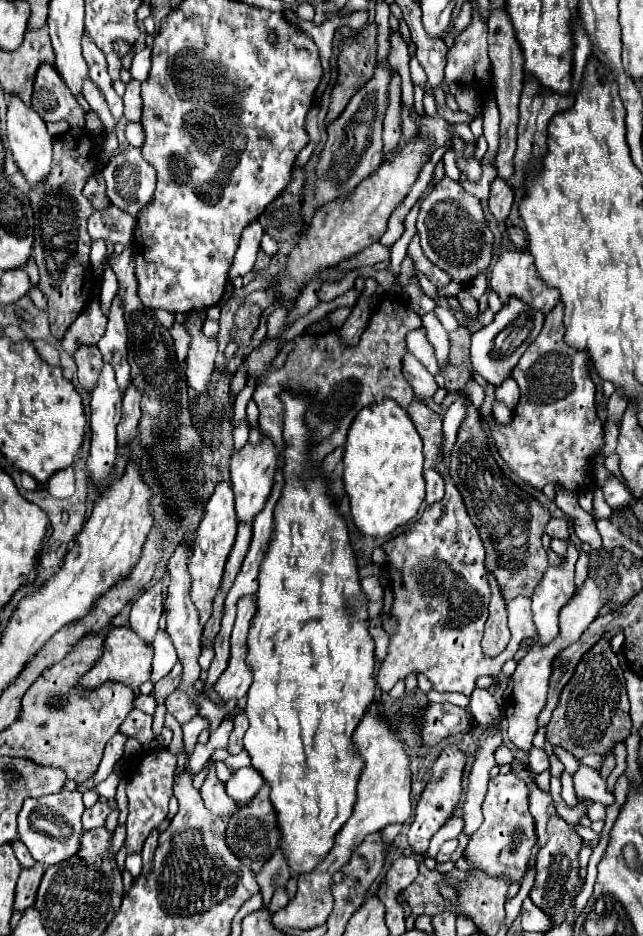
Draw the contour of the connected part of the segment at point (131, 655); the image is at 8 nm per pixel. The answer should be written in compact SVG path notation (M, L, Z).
M112 628L104 640L100 660L94 662L94 666L78 680L76 688L88 692L94 690L96 686L102 686L108 680L118 680L134 688L134 692L138 694L138 686L150 678L150 664L152 664L152 648L146 646L146 642L142 642L130 628Z

